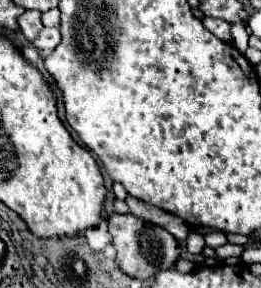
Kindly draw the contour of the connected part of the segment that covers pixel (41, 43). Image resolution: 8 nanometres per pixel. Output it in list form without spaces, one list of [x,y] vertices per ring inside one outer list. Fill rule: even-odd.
[[[43,29],[33,43],[35,43],[37,49],[49,53],[49,51],[53,51],[53,49],[59,45],[59,41],[61,41],[59,29]]]

